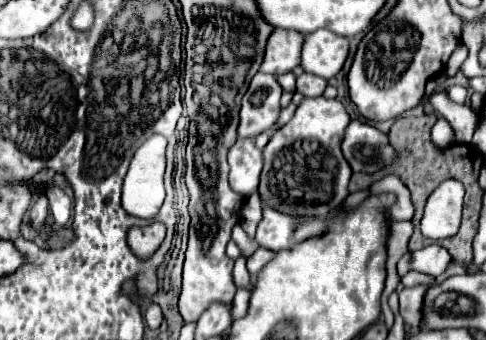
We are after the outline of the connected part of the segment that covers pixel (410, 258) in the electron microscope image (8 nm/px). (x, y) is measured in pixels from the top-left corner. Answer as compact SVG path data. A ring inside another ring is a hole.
M426 246L422 250L416 252L406 252L400 260L398 260L398 276L402 278L406 272L416 270L416 272L424 272L430 276L440 276L446 266L450 264L452 256L444 246Z

